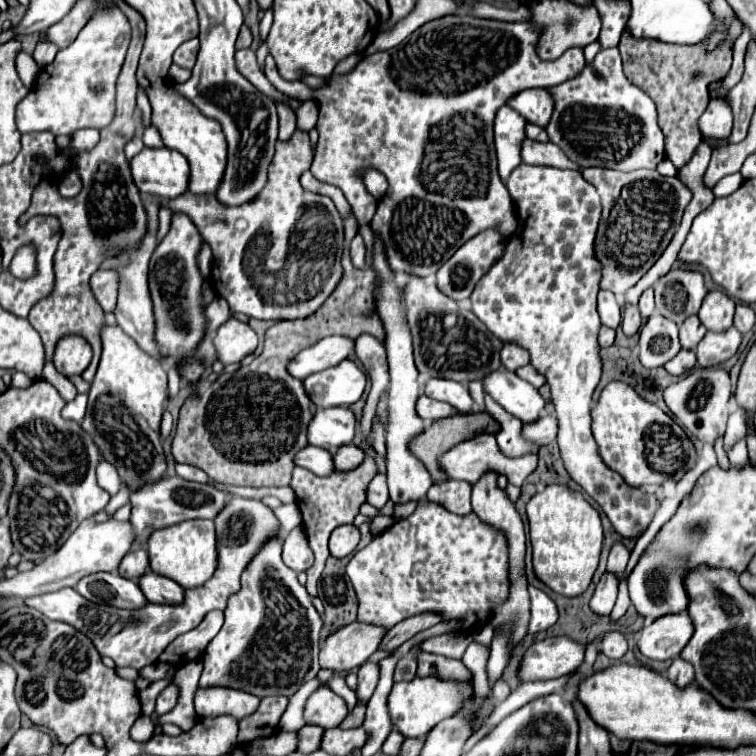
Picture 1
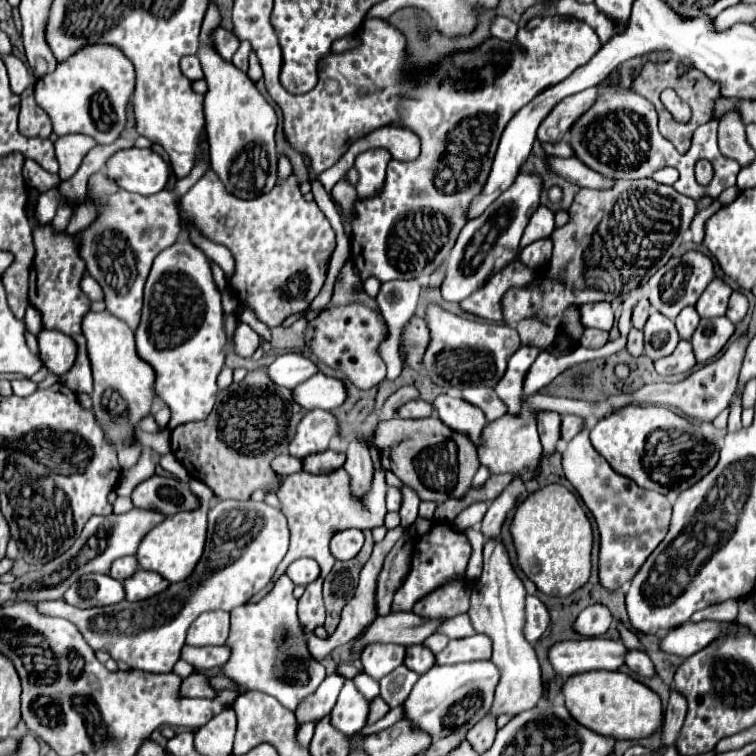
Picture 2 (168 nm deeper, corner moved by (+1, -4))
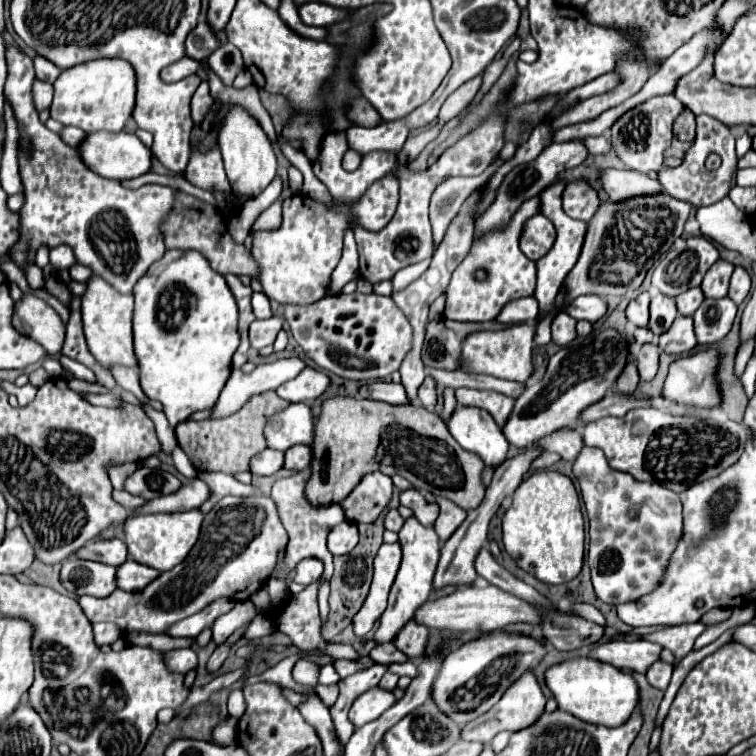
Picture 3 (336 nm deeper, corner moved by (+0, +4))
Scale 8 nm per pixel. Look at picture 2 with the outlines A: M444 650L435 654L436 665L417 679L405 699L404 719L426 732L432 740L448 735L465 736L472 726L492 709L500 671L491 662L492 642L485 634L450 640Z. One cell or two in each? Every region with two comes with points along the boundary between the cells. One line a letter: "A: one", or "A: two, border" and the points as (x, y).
A: two, border (489, 659), (462, 662), (436, 665)

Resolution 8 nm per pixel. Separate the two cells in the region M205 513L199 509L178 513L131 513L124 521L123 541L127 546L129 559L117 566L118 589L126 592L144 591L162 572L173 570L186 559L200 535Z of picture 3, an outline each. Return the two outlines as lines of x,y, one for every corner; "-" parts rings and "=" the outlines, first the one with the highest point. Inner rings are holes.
199,509
178,513
131,513
122,525
122,539
127,546
129,559
161,573
173,570
174,566
186,559
198,541
204,515
=
126,559
126,562
117,566
117,587
126,592
144,591
144,588
154,581
159,574
161,572
155,568
149,568
144,564
134,562
134,560

